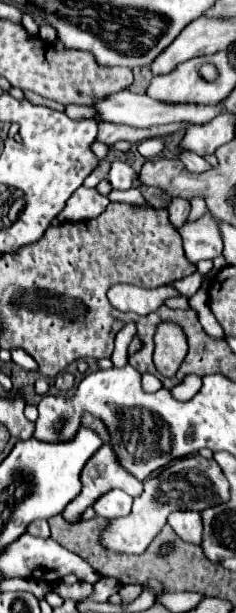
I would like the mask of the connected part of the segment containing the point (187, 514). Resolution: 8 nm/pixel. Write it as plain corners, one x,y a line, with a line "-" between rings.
175,511
169,515
169,525
173,531
187,543
199,545
201,543
201,515
197,511

